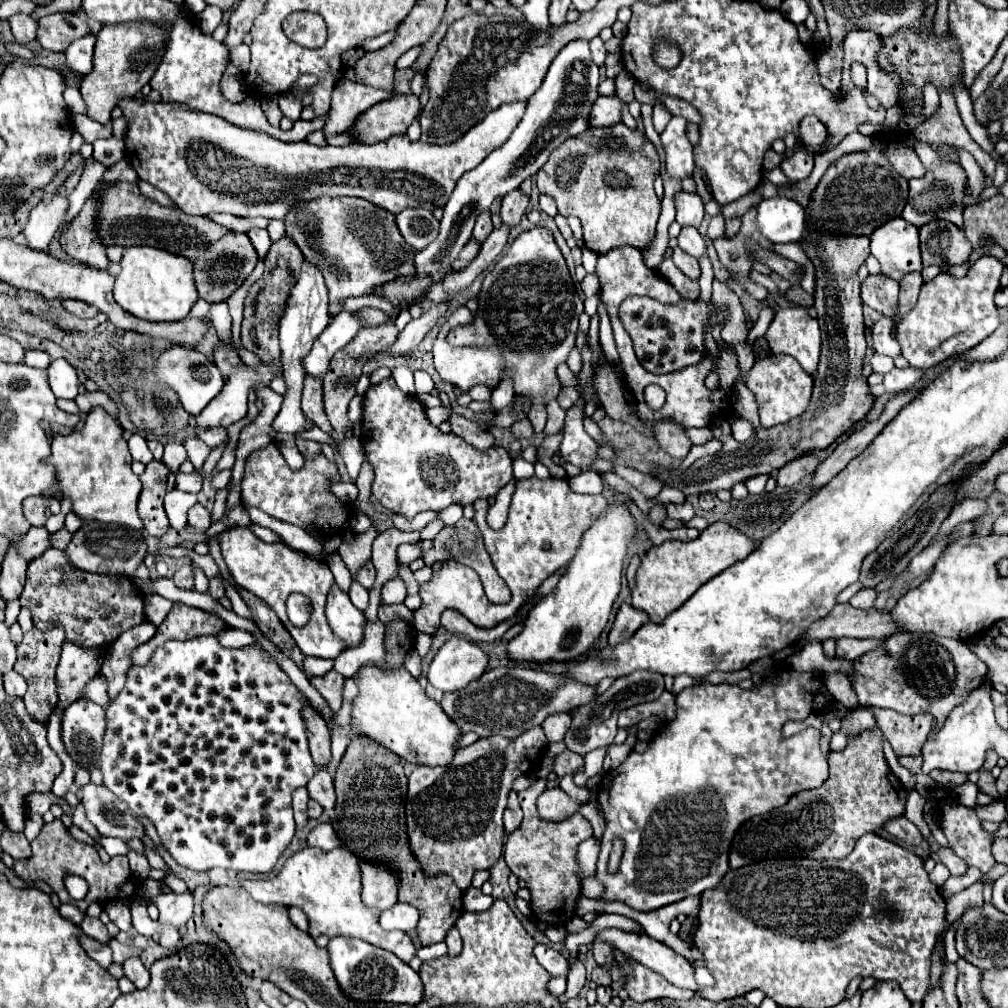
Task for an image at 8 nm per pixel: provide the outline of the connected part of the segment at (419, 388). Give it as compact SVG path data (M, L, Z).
M415 371L414 379L416 394L429 393L435 387L432 378L425 371Z

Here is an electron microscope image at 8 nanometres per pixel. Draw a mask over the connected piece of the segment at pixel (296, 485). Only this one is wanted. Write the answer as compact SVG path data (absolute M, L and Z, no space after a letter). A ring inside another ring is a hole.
M269 444L269 448L263 448L263 452L253 452L247 458L245 474L241 478L241 502L255 506L281 522L297 526L321 524L321 532L325 536L341 534L341 528L349 520L349 508L329 492L331 482L341 482L341 476L337 466L323 458L323 454L319 454L315 460L305 462L305 466L295 472L287 466L277 444Z

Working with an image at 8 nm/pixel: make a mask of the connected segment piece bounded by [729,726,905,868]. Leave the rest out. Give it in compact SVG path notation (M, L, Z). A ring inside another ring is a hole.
M875 726L859 734L851 734L851 744L841 752L829 752L829 778L817 790L805 790L793 796L785 806L763 816L747 820L731 844L731 868L741 868L761 860L773 858L813 858L813 860L831 860L845 858L851 854L855 842L867 834L877 832L885 822L905 814L905 788L899 778L891 772L883 756L883 732Z

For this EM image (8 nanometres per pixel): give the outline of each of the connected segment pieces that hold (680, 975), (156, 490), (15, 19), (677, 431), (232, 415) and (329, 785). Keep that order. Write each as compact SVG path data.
M607 928L605 932L599 932L597 938L605 940L607 944L613 944L619 952L627 954L629 958L641 962L643 966L659 972L665 976L671 984L689 988L693 992L699 990L699 984L695 982L693 974L695 968L689 960L673 952L667 944L657 942L649 938L647 934L635 934L635 932L623 932L617 928Z
M153 460L147 464L145 472L139 478L143 482L137 504L139 518L143 520L149 536L161 538L169 528L169 520L163 510L163 498L175 488L175 474L163 462Z
M27 14L11 16L9 24L11 24L11 32L17 42L33 42L35 40L37 22L31 16L27 16Z
M659 422L659 424L655 424L655 432L657 432L655 438L657 438L659 446L665 452L669 452L673 458L683 460L689 454L693 444L679 426L675 426L671 422Z
M261 364L261 368L241 366L229 382L223 386L221 394L215 396L207 408L195 418L195 424L199 428L213 428L213 426L229 426L241 418L247 416L247 396L255 382L271 382L277 376L273 366Z
M327 768L317 770L313 780L307 784L309 796L317 800L323 808L333 808L335 806L335 788L333 788L333 776Z

